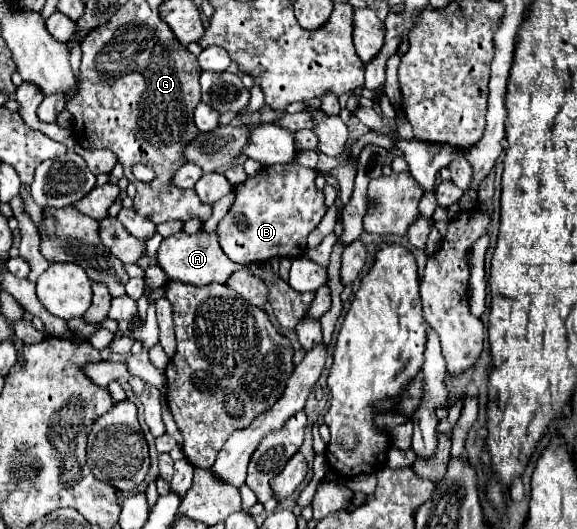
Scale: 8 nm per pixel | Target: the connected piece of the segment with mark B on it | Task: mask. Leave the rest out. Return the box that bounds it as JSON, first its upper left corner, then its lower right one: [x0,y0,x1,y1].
[217,163,327,263]

